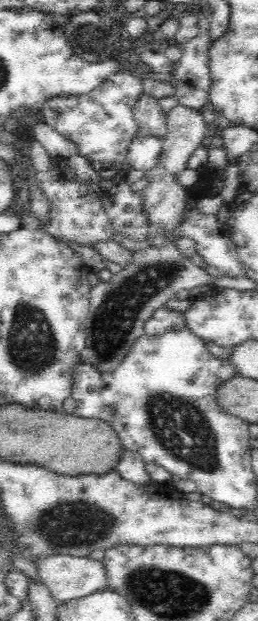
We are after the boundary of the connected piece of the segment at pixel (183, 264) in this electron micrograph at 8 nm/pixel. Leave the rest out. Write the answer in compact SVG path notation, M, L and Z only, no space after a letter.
M178 105L172 108L172 112L166 117L167 133L164 136L163 147L157 163L144 174L146 181L141 193L141 213L148 219L150 234L142 241L136 241L136 250L132 250L132 258L126 266L121 266L118 272L111 275L110 280L99 281L94 286L89 286L88 299L89 307L84 322L85 328L85 347L81 355L81 362L90 364L102 374L108 374L112 370L125 362L128 354L133 350L132 346L136 340L144 335L144 324L152 314L160 308L166 307L166 303L175 298L177 292L186 290L192 293L196 286L208 285L210 276L194 264L189 253L182 253L179 250L177 236L175 233L189 220L186 215L188 204L191 199L189 188L178 181L178 174L188 168L188 162L197 148L208 143L203 136L205 123L201 109L192 109Z

